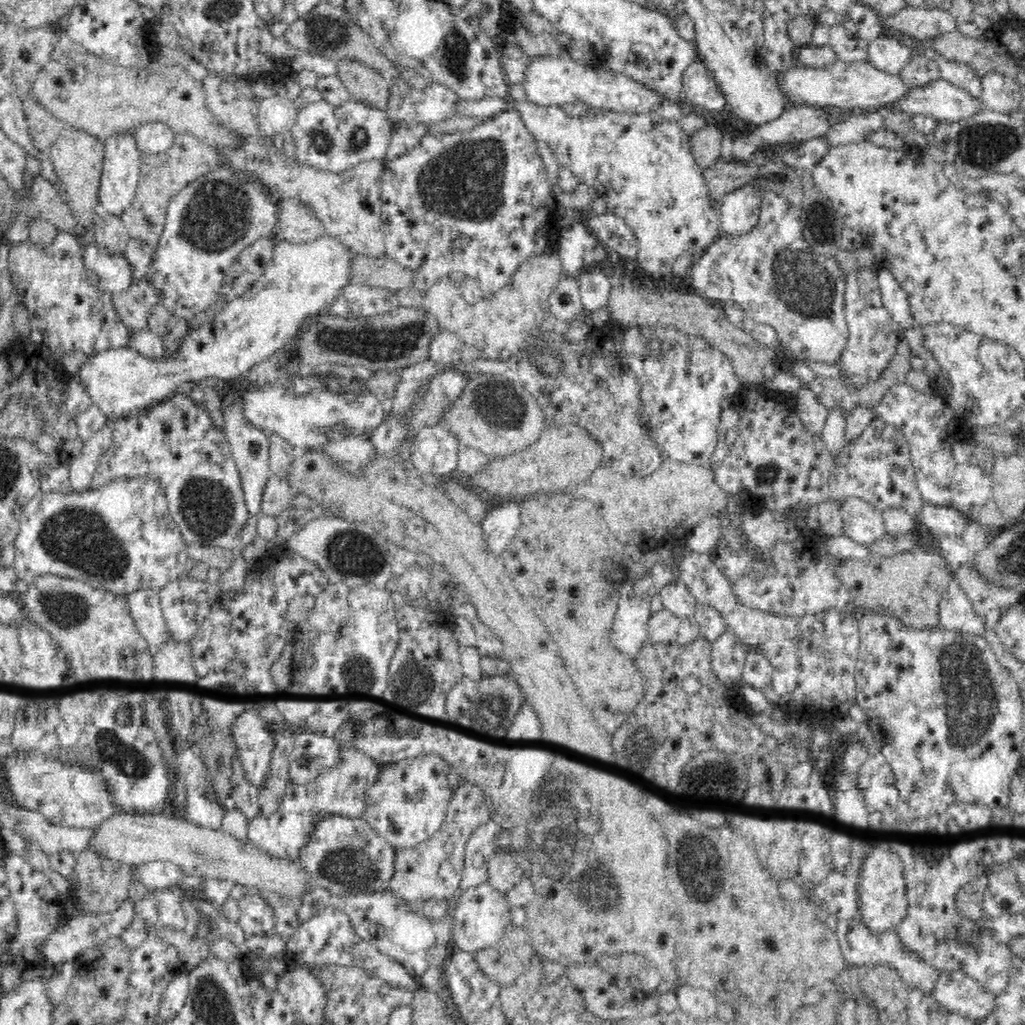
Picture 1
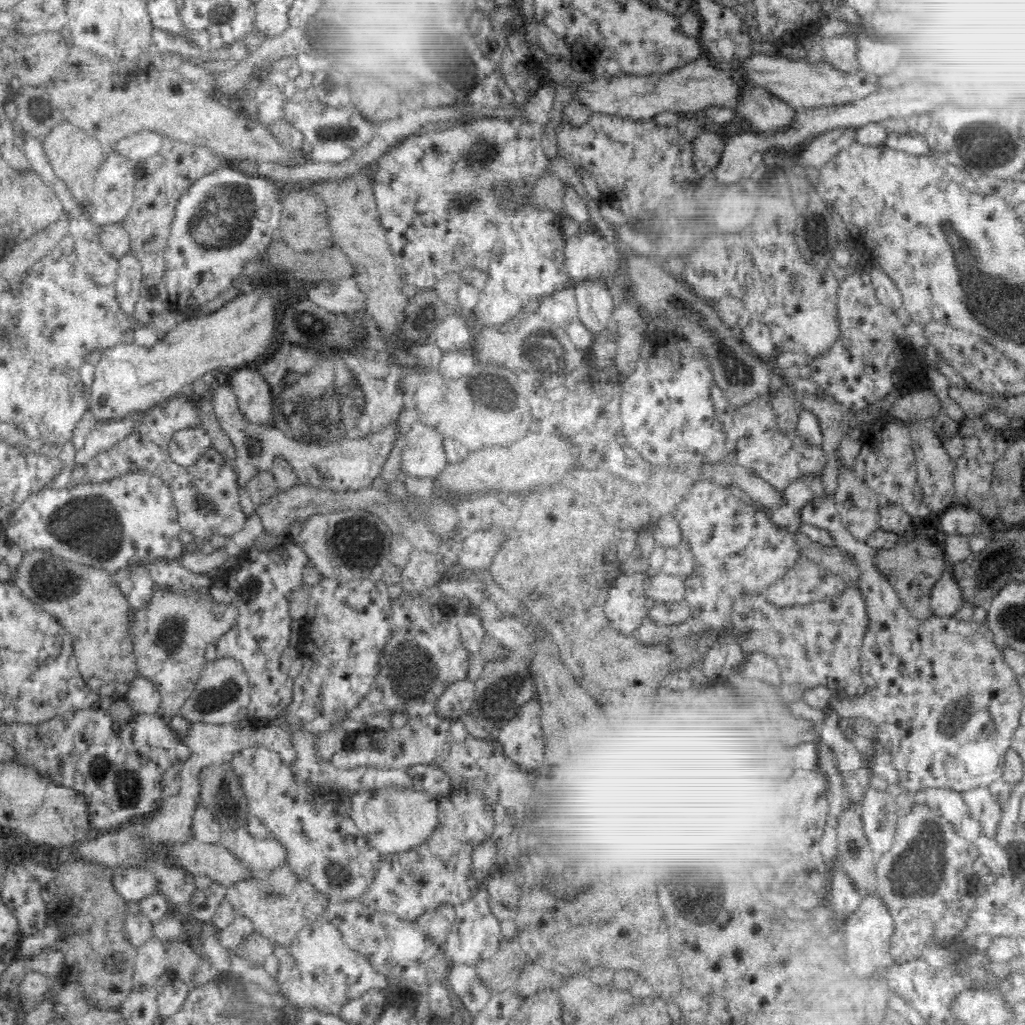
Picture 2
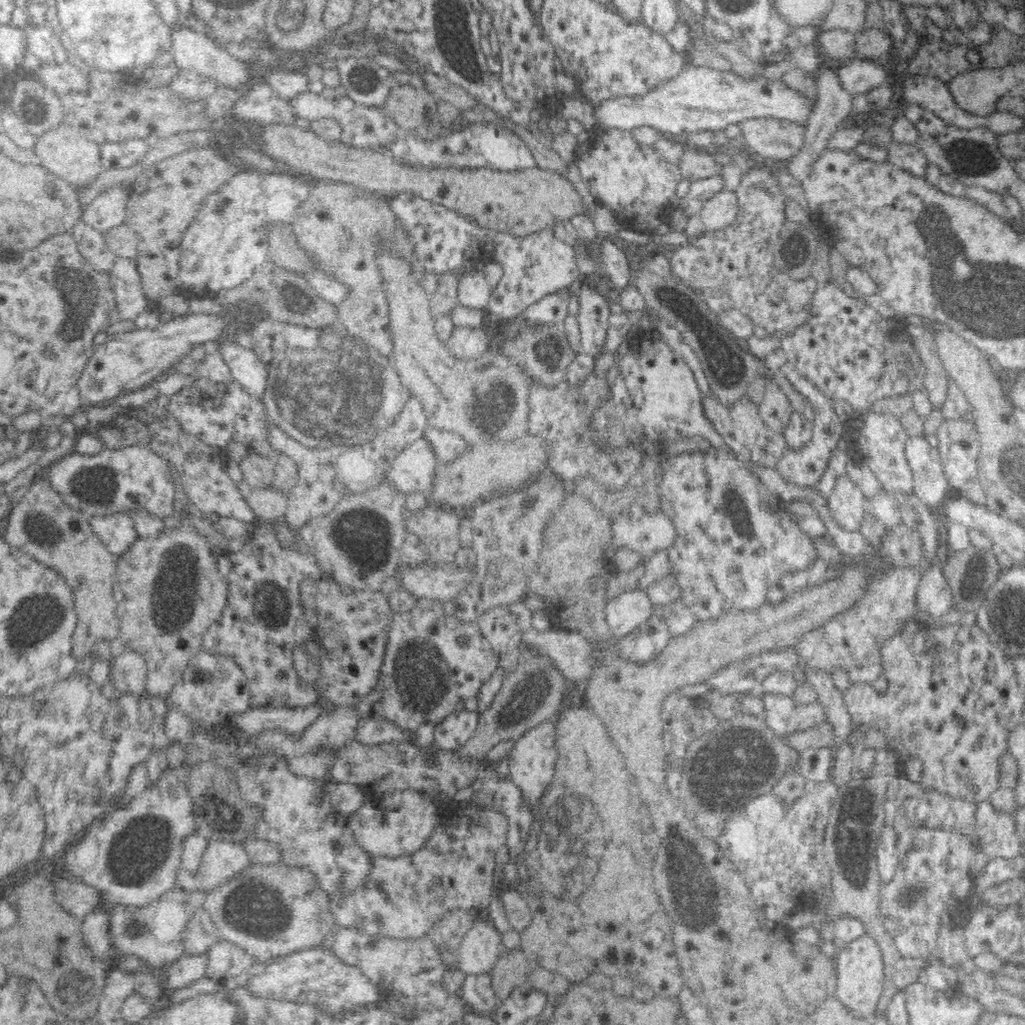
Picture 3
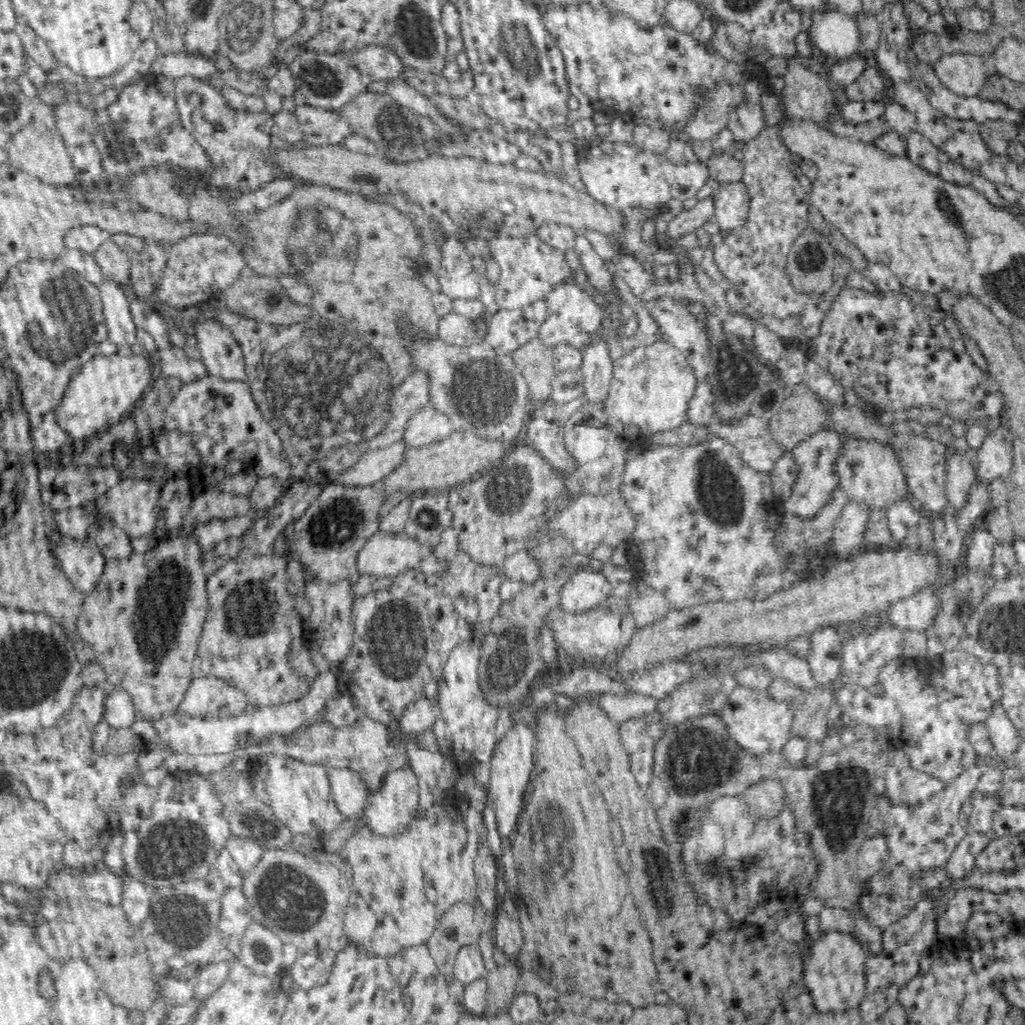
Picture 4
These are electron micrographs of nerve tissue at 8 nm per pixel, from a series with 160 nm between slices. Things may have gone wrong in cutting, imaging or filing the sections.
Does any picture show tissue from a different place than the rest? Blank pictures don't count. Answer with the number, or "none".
none

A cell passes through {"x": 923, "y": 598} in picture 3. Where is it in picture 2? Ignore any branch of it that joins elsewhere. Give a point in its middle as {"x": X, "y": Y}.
{"x": 947, "y": 599}

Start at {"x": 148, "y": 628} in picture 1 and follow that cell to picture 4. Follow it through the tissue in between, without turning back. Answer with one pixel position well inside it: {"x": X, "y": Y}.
{"x": 81, "y": 560}

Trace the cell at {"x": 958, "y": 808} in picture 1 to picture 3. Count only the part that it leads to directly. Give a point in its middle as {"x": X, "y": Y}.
{"x": 998, "y": 834}

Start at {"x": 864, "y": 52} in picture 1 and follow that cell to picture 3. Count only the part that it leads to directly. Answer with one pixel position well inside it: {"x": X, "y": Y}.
{"x": 834, "y": 111}

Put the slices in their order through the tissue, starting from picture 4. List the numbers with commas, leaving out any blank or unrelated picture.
4, 3, 2, 1

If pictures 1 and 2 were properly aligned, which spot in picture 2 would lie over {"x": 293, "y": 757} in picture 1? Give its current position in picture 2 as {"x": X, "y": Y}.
{"x": 291, "y": 770}

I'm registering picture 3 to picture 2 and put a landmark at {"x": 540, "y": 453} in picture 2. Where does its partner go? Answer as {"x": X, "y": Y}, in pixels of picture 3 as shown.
{"x": 548, "y": 442}

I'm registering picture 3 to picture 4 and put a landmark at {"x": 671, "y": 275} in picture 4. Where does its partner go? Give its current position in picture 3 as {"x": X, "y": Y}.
{"x": 659, "y": 274}

